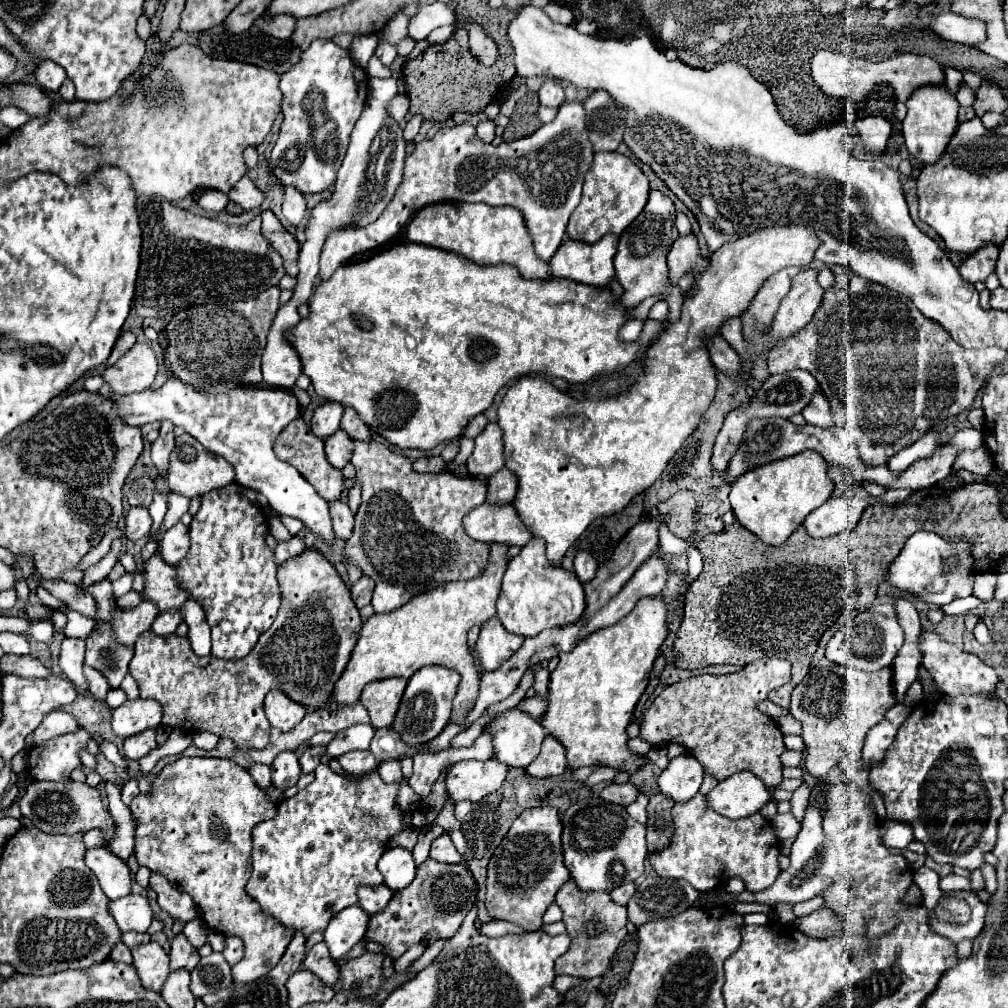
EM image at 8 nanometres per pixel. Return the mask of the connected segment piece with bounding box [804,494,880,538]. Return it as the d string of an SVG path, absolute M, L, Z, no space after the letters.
M852 494L830 498L820 508L816 508L816 512L808 514L808 520L804 520L804 528L812 538L828 538L846 532L858 524L868 504L876 504L878 500L880 498L876 496L870 496L868 500Z

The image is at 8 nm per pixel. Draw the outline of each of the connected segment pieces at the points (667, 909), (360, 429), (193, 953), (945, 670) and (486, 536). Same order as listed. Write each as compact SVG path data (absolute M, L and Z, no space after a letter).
M644 878L636 894L630 898L626 904L628 908L628 918L640 926L646 924L648 920L660 920L660 918L670 918L694 904L698 898L698 890L682 880L666 880L666 878Z
M344 408L342 416L342 430L352 438L352 440L370 440L370 430L364 426L364 422L358 418L358 414L352 408Z
M178 934L172 942L172 948L170 948L170 970L192 970L196 968L200 956L198 956L198 950L188 942L188 938L184 934Z
M922 632L920 636L920 648L924 652L922 666L932 674L936 688L948 696L960 696L960 694L976 694L976 696L996 696L996 684L998 676L994 668L986 666L982 660L978 660L974 654L964 652L962 648L944 642L936 632Z
M484 502L464 516L462 526L470 538L486 544L506 542L512 546L524 546L532 538L512 504Z

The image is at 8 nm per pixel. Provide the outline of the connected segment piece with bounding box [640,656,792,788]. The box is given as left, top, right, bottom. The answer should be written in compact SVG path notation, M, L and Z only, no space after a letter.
M760 658L750 664L746 664L736 674L726 676L694 676L688 680L680 680L672 686L666 686L662 694L658 694L652 702L652 706L646 710L642 720L642 738L648 740L652 746L660 748L666 744L682 744L686 752L694 754L694 758L704 766L706 774L714 776L716 780L724 780L736 772L748 770L754 776L758 776L766 788L776 788L782 782L782 764L780 754L786 750L782 742L782 732L778 724L762 714L756 704L760 700L766 700L766 694L778 688L778 684L786 684L792 676L792 666L788 660L782 658Z

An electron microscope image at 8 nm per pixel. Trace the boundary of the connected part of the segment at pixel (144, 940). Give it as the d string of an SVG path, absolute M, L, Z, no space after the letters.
M124 932L122 934L122 942L128 946L128 948L134 948L134 946L140 946L140 944L148 944L150 942L150 934L146 932Z

